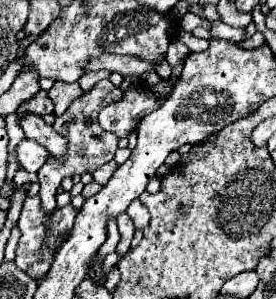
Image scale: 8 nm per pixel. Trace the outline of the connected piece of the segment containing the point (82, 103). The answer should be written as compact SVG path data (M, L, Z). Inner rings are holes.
M109 79L98 81L88 93L82 93L80 99L72 101L68 111L60 117L56 117L52 129L60 131L60 135L64 135L64 139L68 139L68 155L64 155L64 159L56 159L54 155L48 155L46 163L42 165L42 169L38 171L38 181L40 181L40 199L42 199L42 209L46 213L52 213L56 209L56 189L60 187L60 181L64 177L72 177L72 175L82 175L82 173L94 173L98 167L102 167L104 163L114 159L114 153L118 149L118 139L112 133L106 133L100 125L98 125L99 112L122 97L123 92L118 89Z

